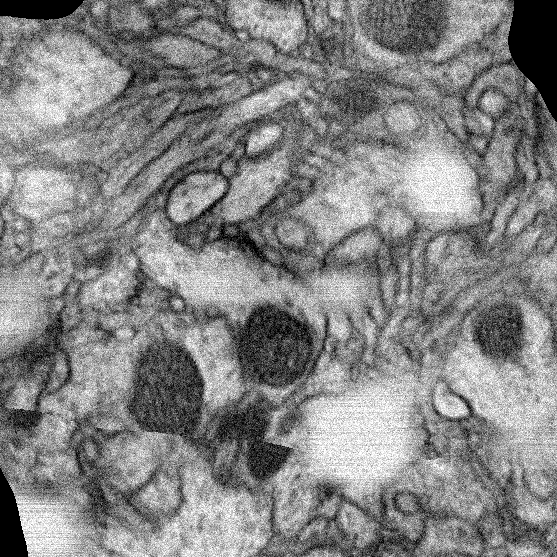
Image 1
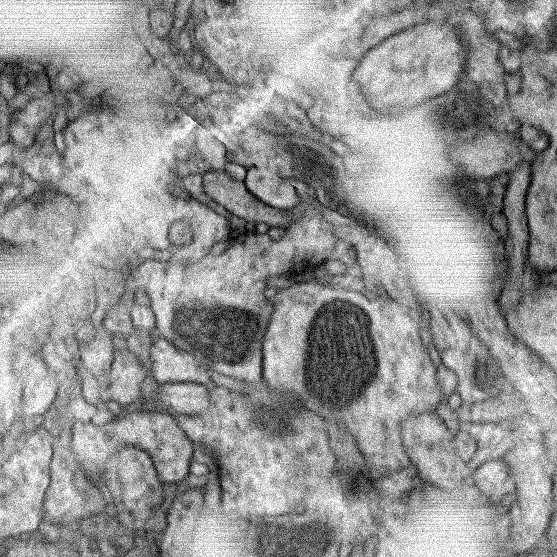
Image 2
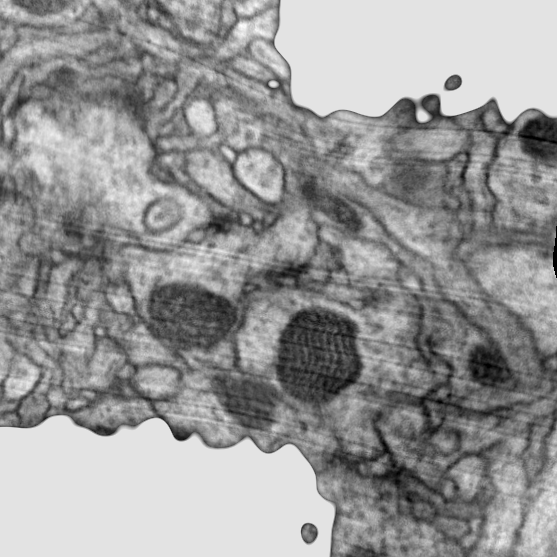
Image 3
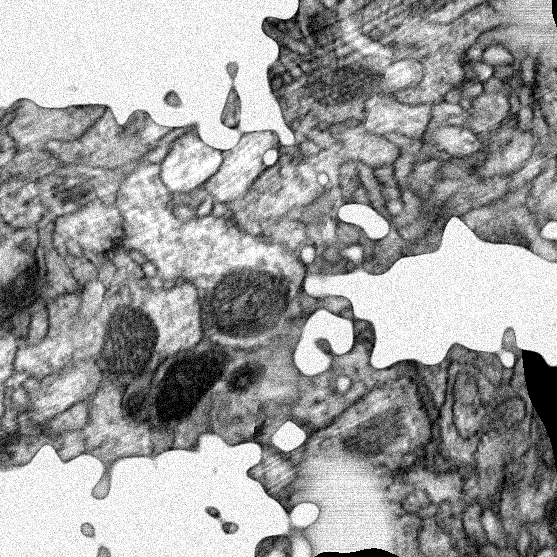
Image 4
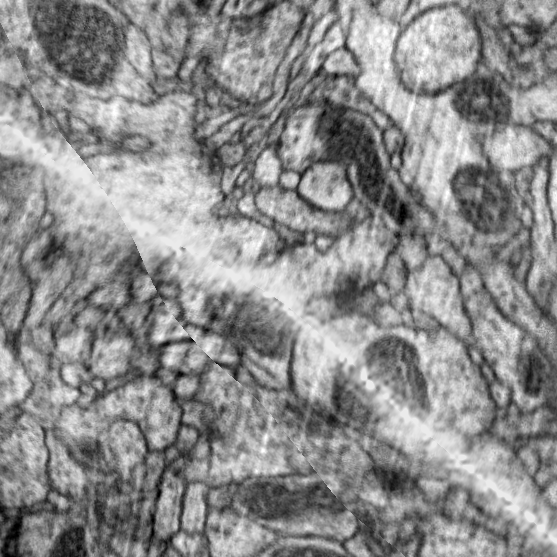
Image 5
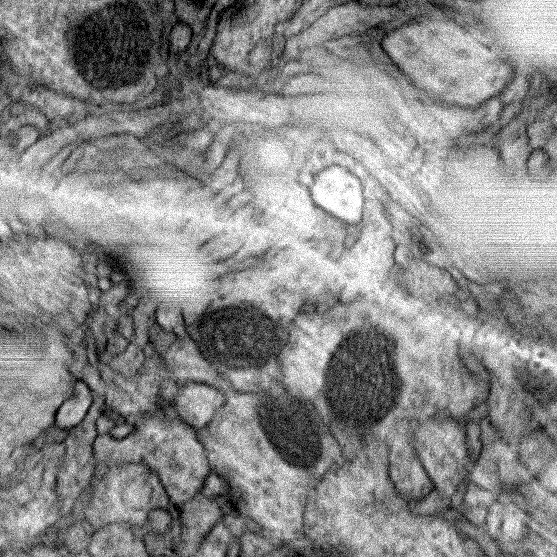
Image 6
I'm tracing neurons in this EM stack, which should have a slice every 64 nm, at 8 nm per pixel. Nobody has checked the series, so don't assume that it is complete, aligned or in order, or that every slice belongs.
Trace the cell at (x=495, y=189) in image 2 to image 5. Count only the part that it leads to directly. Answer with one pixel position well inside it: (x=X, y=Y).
(x=523, y=177)

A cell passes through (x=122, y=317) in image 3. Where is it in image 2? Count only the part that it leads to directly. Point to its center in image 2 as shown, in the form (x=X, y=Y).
(x=138, y=345)

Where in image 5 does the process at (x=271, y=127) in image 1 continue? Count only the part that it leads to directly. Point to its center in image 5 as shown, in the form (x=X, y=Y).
(x=266, y=171)

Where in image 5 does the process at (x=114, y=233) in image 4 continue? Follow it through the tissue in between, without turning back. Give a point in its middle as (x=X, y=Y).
(x=432, y=289)

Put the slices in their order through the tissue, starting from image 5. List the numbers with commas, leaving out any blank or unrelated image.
5, 2, 3, 6, 1, 4

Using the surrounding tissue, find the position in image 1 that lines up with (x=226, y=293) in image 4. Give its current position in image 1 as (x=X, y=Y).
(x=259, y=334)

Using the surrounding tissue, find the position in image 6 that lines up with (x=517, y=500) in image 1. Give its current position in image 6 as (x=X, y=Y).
(x=51, y=505)

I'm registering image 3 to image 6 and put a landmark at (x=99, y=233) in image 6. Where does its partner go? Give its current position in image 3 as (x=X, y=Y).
(x=63, y=191)

